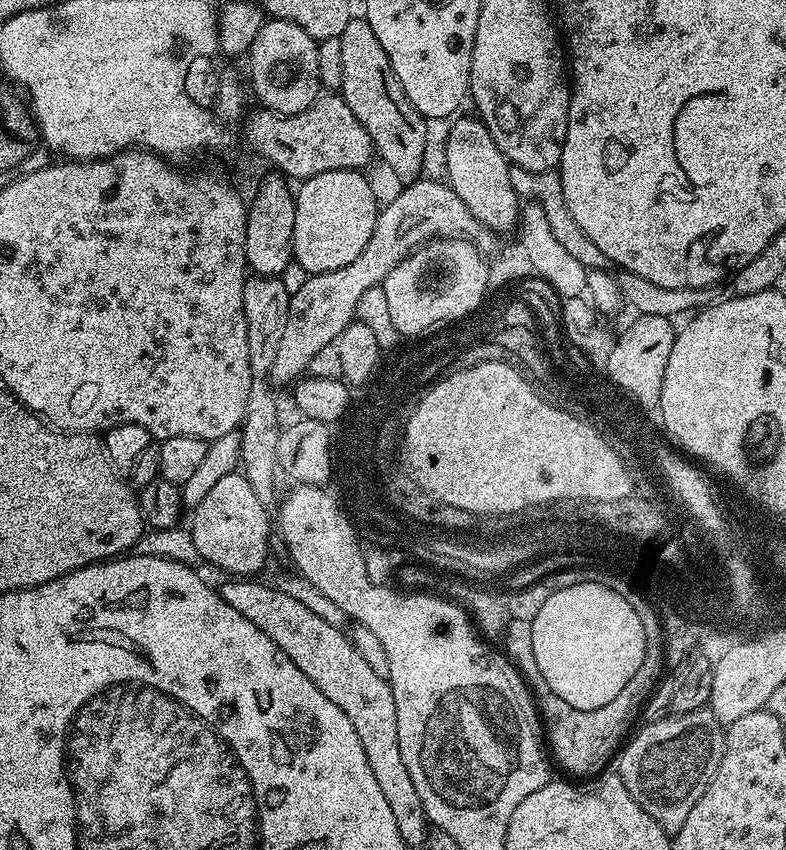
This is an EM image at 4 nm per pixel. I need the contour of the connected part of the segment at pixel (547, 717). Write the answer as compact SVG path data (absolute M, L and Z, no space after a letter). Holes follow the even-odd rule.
M650 638L646 642L643 665L638 666L634 678L626 682L618 698L610 698L606 706L598 706L594 710L578 710L570 707L566 702L561 702L560 708L556 708L556 700L534 700L538 714L544 719L543 735L550 749L551 759L555 763L557 760L572 775L569 777L595 778L611 765L608 764L611 760L613 763L614 757L633 731L632 723L635 722L636 716L638 720L648 697L652 695L658 683L656 678L653 679L648 675L648 671L655 664L659 654L661 657L661 641L659 644L656 638ZM548 704L552 704L552 708L548 708ZM556 740L560 740L560 744L556 744Z

